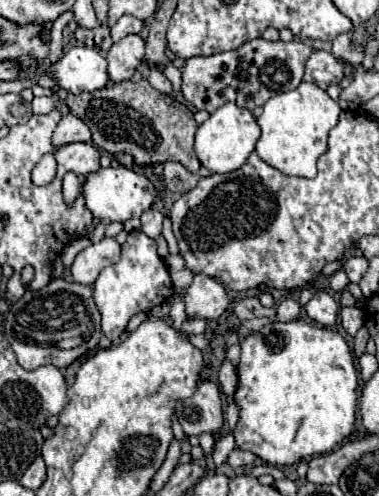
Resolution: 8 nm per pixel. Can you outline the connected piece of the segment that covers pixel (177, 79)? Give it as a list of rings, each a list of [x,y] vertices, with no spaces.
[[[167,64],[167,68],[165,68],[165,72],[163,72],[163,74],[171,80],[173,90],[179,94],[179,92],[181,92],[181,70],[177,70],[173,64]]]

